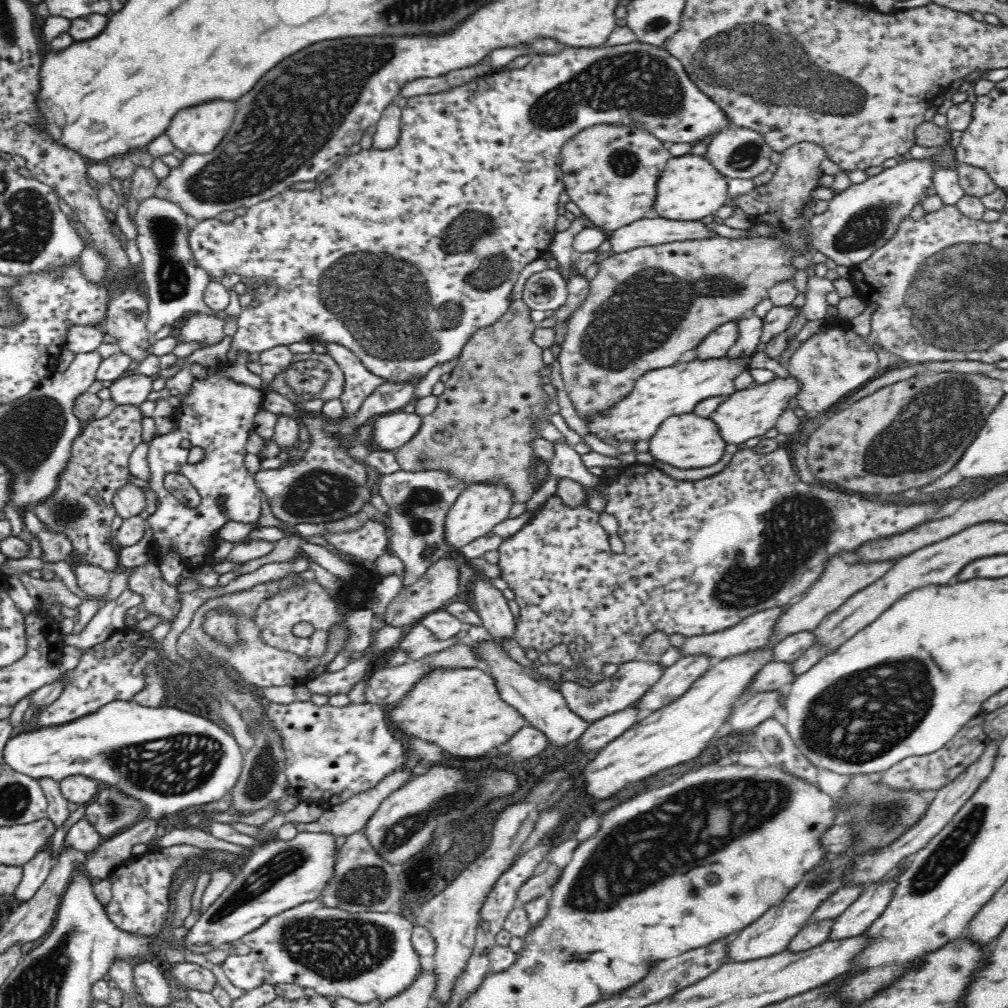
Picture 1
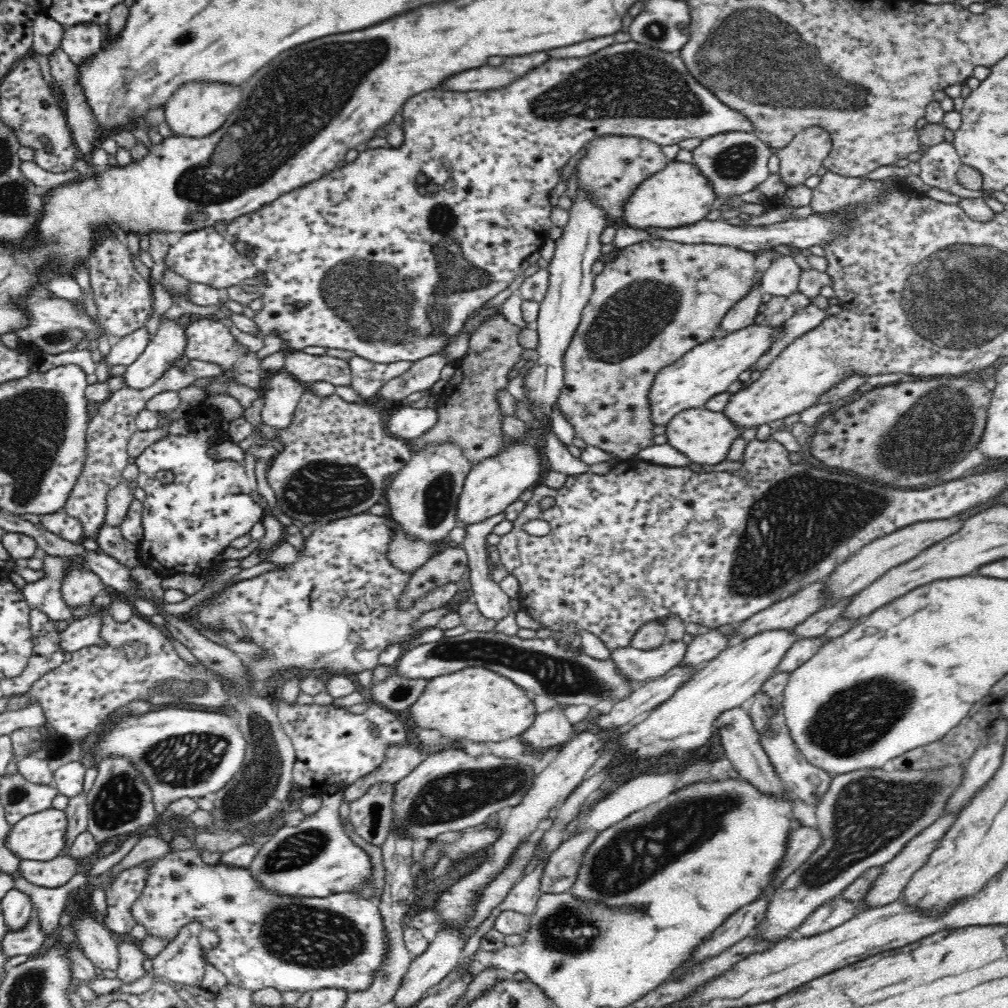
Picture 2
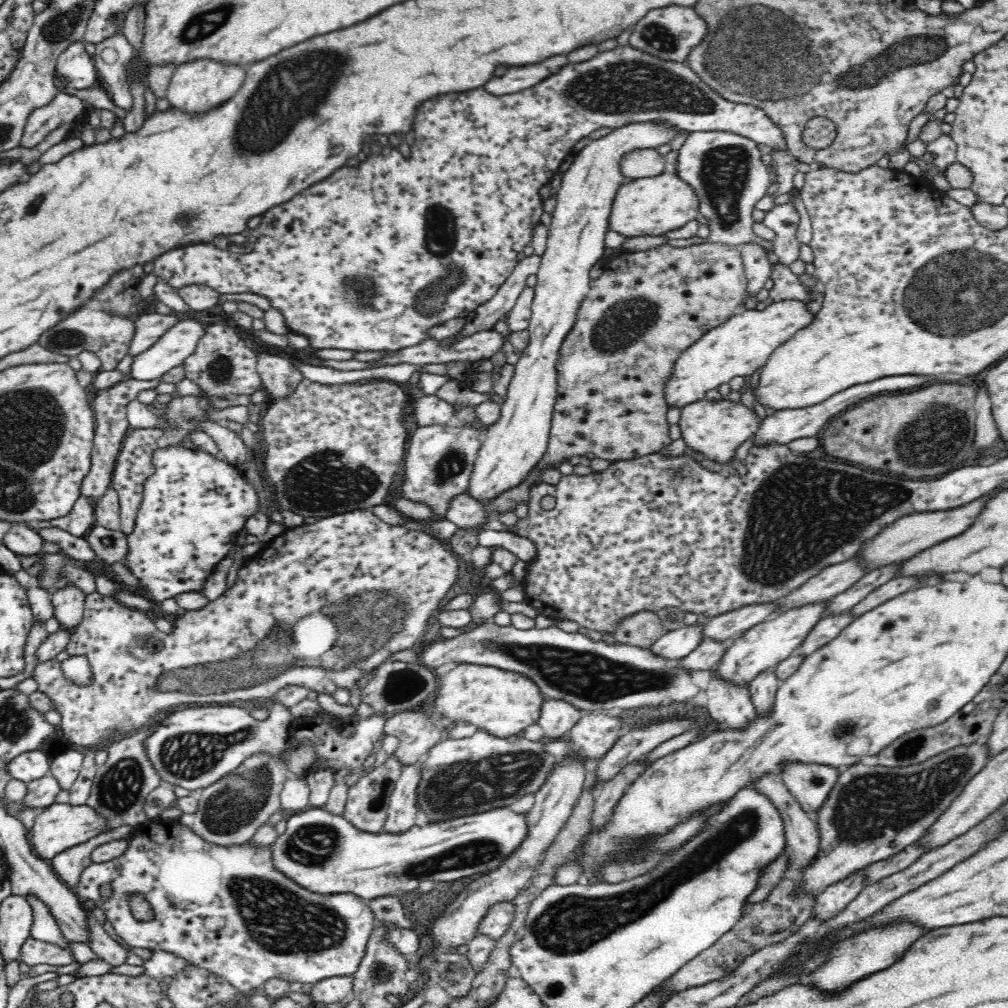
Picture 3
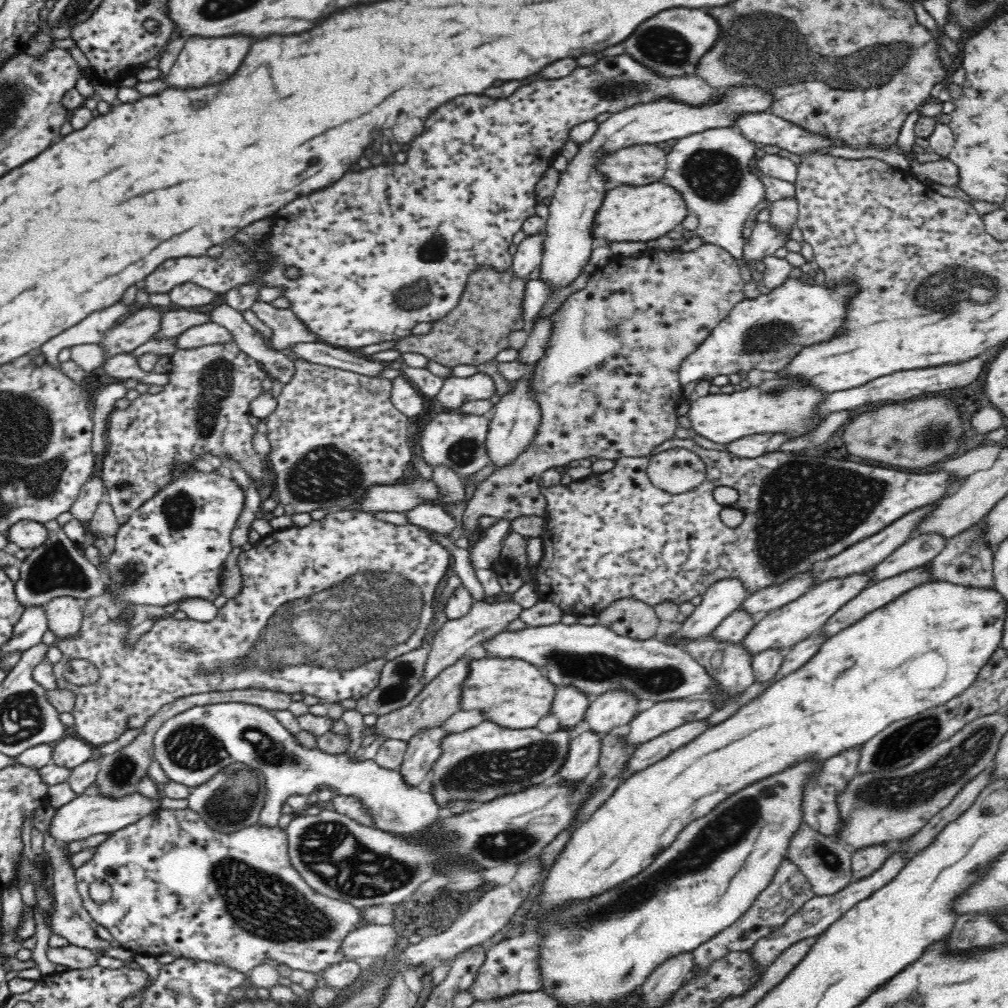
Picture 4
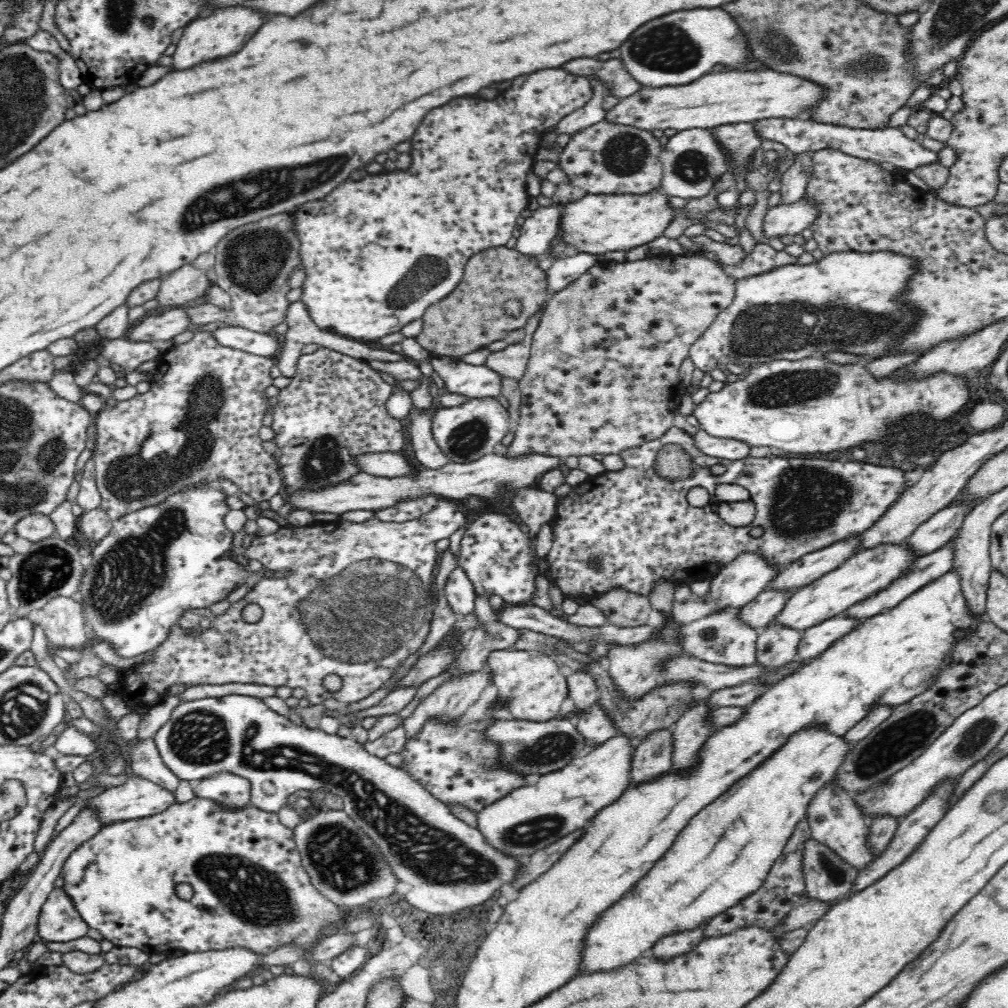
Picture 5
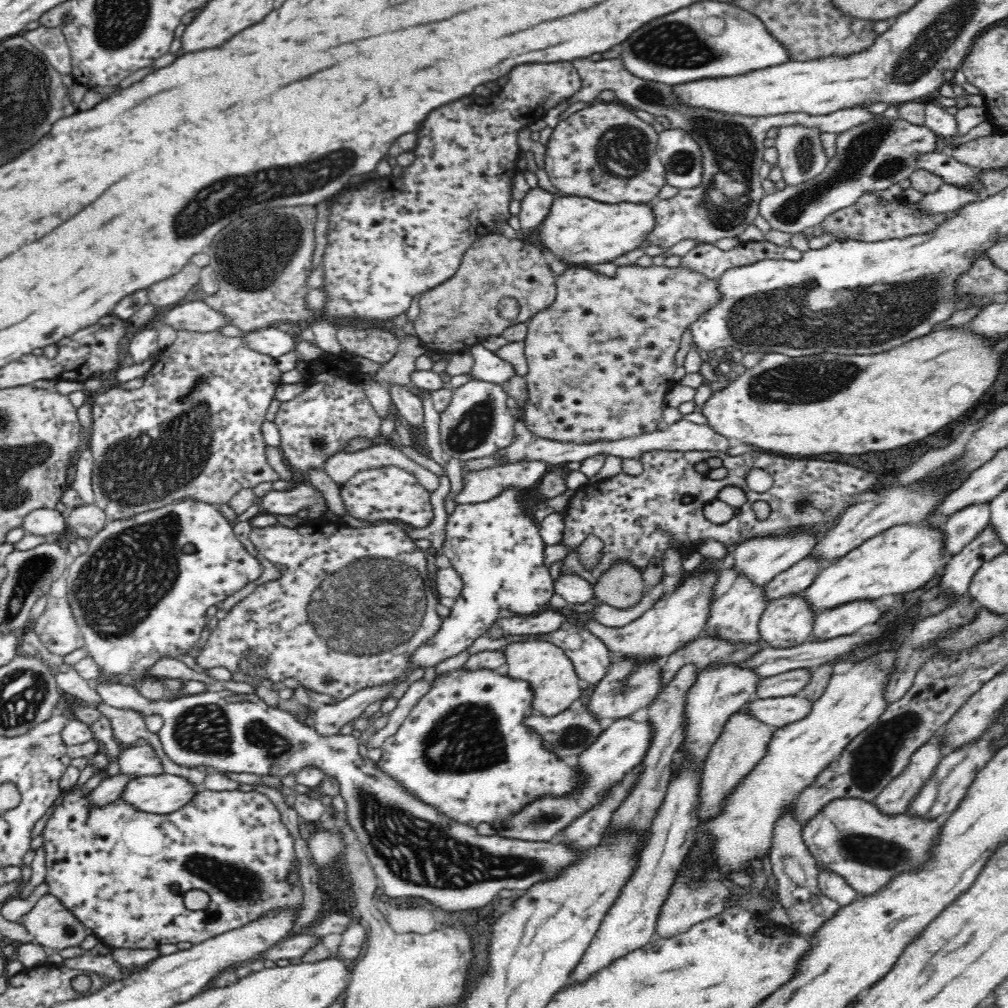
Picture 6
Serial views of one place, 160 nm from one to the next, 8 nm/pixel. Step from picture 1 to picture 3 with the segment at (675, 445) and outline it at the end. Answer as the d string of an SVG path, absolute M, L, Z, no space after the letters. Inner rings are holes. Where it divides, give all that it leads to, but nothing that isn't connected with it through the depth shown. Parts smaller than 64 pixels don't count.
M727 398L718 402L708 399L699 400L683 406L680 410L678 426L681 438L693 455L702 456L720 466L731 466L738 447L759 429L760 419L757 412L742 403L734 403Z

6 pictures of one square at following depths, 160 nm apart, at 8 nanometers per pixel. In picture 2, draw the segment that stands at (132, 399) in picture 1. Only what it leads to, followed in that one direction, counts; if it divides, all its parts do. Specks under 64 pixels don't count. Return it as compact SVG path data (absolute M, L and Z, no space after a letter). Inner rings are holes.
M162 321L154 339L134 364L127 367L124 387L140 390L152 386L183 352L184 329L174 321Z

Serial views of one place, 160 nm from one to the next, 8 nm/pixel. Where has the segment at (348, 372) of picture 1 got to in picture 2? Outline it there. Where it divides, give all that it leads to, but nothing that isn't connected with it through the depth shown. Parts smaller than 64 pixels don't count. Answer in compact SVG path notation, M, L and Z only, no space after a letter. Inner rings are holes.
M352 356L348 365L351 369L350 387L364 402L371 400L386 382L405 374L412 367L412 363L408 361L378 364L359 356Z

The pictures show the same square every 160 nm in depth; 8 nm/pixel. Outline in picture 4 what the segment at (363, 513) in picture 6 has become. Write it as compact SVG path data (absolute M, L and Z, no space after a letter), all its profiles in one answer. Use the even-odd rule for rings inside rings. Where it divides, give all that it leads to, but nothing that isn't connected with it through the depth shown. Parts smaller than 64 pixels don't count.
M437 503L419 504L414 510L407 511L405 514L412 525L441 535L448 536L456 528L456 520L447 513L444 506Z

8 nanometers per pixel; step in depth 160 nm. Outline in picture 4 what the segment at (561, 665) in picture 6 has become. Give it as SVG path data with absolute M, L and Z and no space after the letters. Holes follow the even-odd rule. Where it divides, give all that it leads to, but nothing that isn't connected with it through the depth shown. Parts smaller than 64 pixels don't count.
M486 657L470 661L468 678L460 688L459 709L480 711L494 725L509 730L536 727L537 722L550 714L550 706L558 688L542 674L538 667L522 660Z

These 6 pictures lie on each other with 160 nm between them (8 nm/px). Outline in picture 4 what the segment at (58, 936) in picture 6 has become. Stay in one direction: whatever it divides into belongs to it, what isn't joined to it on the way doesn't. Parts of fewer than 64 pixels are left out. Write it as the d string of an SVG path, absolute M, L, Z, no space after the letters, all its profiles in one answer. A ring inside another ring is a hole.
M48 803L46 808L34 810L32 818L33 827L37 828L44 835L44 853L42 860L45 866L50 868L50 885L55 898L55 907L49 918L50 924L52 924L54 934L64 936L64 938L70 942L70 945L87 948L96 956L105 955L106 951L111 948L110 941L98 937L96 933L98 924L94 922L91 914L83 905L83 898L77 889L76 868L71 864L71 858L74 856L74 853L70 853L70 851L64 847L64 844L58 844L56 839L52 838L48 832L55 810L56 809Z

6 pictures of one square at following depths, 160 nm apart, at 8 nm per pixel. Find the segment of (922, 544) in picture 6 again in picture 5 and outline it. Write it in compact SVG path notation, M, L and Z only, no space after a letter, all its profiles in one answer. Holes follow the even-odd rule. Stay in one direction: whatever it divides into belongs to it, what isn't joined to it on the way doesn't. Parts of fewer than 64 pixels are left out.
M886 543L856 553L838 568L827 572L808 586L794 591L771 624L804 632L811 626L843 614L844 610L854 606L856 602L862 602L864 598L890 586L890 582L900 574L904 574L904 570L908 570L915 559L905 543L900 545Z

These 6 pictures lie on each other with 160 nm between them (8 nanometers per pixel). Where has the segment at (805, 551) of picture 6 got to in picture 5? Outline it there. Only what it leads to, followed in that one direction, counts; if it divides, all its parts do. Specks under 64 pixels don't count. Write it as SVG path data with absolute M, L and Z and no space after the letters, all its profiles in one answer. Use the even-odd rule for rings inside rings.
M742 553L737 559L723 566L711 579L709 584L708 595L709 602L714 602L710 608L710 615L719 613L724 609L740 609L746 603L754 600L758 594L768 587L770 580L774 578L781 570L774 569L772 565L768 565L764 558L754 553Z

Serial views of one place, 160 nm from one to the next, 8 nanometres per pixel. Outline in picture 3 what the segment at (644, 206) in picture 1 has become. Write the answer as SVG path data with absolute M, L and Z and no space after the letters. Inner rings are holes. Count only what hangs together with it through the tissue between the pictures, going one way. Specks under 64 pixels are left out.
M638 148L625 153L618 166L618 174L626 181L658 176L669 168L664 155L652 148Z

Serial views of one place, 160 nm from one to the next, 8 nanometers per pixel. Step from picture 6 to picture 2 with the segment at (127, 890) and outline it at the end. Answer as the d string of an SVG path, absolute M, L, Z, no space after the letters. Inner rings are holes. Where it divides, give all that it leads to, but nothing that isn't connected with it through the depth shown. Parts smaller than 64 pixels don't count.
M193 848L170 851L168 856L156 859L156 864L149 869L143 893L131 911L147 934L162 938L173 939L184 924L200 920L220 938L216 948L207 950L207 961L220 970L230 984L251 992L268 987L301 993L329 988L342 989L346 994L365 991L373 983L375 972L385 965L389 951L387 932L375 900L358 897L356 893L336 893L326 898L274 895L264 891L248 869L227 868L218 862L216 866L209 866Z

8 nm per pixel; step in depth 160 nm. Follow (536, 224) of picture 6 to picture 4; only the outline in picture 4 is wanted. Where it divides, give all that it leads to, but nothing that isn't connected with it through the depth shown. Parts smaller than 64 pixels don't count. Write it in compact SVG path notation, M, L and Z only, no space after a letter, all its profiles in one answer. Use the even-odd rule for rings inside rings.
M544 233L536 234L536 236L526 237L518 246L518 252L513 256L513 266L511 267L513 278L527 280L528 276L540 267L545 238Z

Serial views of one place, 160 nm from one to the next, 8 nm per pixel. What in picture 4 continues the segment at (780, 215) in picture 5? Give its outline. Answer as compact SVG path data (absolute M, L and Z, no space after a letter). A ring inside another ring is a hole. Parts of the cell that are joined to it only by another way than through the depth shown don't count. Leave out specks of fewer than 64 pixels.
M757 222L744 246L742 260L749 265L752 272L758 262L764 262L766 257L775 256L775 252L784 246L785 236L779 234L776 227L772 227L768 222Z

